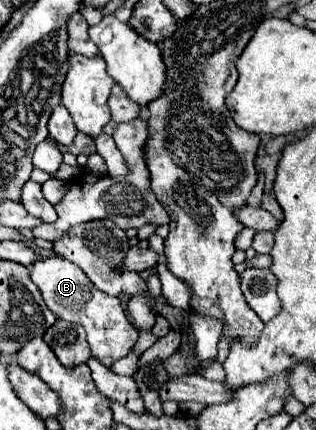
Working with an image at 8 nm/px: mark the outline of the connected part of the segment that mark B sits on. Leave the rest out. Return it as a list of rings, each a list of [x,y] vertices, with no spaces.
[[[56,255],[36,261],[30,271],[32,271],[32,281],[42,291],[42,297],[44,297],[46,305],[54,311],[54,315],[58,319],[66,319],[66,321],[84,325],[94,357],[98,357],[106,367],[110,367],[114,361],[128,355],[128,351],[134,347],[138,335],[130,335],[130,323],[126,321],[124,309],[122,309],[118,297],[110,297],[110,295],[102,293],[100,289],[96,289],[78,265],[74,265],[62,257],[56,257]]]

